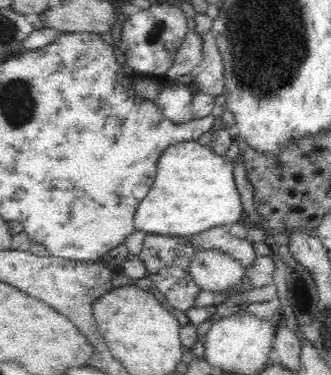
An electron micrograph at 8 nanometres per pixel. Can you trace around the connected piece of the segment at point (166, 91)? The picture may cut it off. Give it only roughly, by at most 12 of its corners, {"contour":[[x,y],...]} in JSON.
{"contour":[[164,82],[154,103],[174,124],[193,119],[192,92]]}

